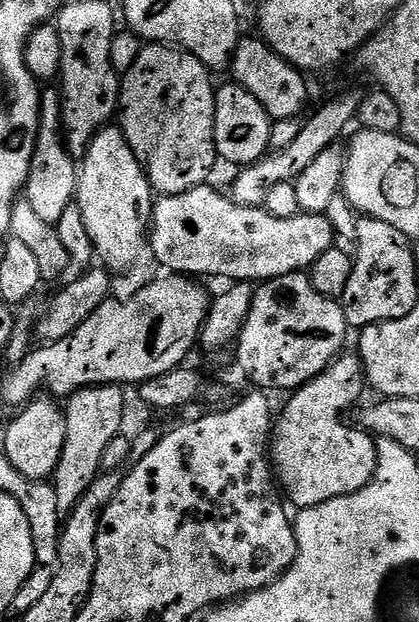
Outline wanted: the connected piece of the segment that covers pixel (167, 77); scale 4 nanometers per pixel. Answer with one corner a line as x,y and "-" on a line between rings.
145,45
142,46
139,53
139,61
135,61
135,65
131,65
129,71
124,72
121,80
121,101
119,104
119,126
123,134
127,137
127,141
131,145
131,149
135,153
135,157
140,161
142,169
145,170
145,176
149,178
149,185
153,188
158,196
162,195
182,195
196,187
204,187
210,182
209,179
213,175
213,166
219,163
217,146
213,140
213,126
215,125
215,83
212,83
211,72
209,68
203,66
198,59
190,55
187,51
182,51
172,45

